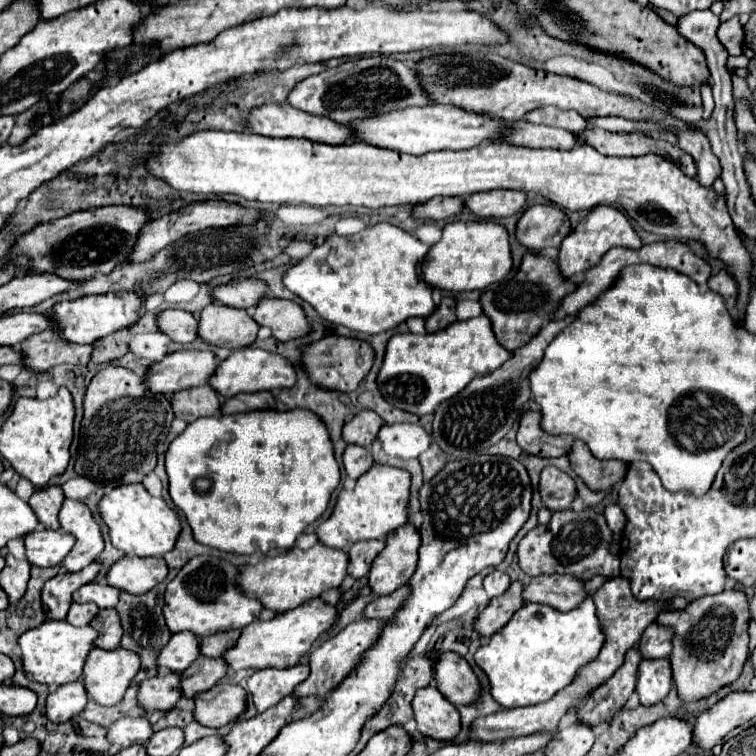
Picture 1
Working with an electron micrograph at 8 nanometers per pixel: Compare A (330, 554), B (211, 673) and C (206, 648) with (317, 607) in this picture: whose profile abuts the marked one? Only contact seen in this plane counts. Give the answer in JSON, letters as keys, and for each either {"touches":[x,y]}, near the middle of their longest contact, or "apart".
{"A":{"touches":[297,606]},"B":{"touches":[227,663]},"C":{"touches":[235,643]}}

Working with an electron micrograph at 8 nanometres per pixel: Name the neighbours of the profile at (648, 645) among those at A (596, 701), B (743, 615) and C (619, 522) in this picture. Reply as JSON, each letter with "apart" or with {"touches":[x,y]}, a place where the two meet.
{"A":{"touches":[639,651]},"B":{"touches":[673,635]},"C":"apart"}

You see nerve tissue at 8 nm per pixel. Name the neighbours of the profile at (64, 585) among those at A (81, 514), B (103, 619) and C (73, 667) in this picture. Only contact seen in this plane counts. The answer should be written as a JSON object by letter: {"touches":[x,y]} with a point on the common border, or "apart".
{"A":{"touches":[81,569]},"B":"apart","C":{"touches":[56,619]}}

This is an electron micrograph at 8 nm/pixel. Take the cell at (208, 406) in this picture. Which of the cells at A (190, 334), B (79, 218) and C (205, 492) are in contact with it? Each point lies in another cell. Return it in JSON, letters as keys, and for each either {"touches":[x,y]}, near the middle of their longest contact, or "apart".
{"A":"apart","B":"apart","C":{"touches":[203,416]}}

